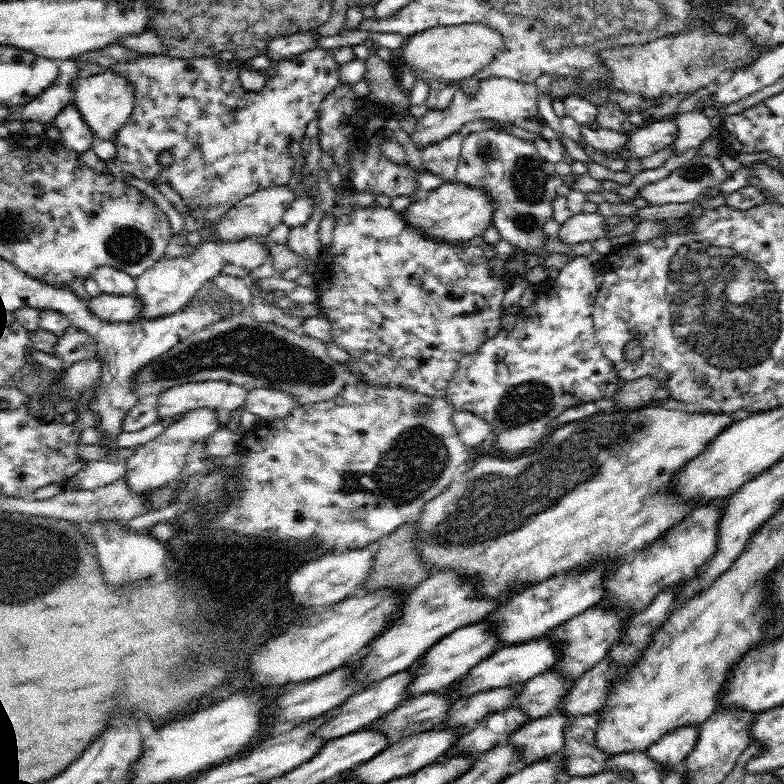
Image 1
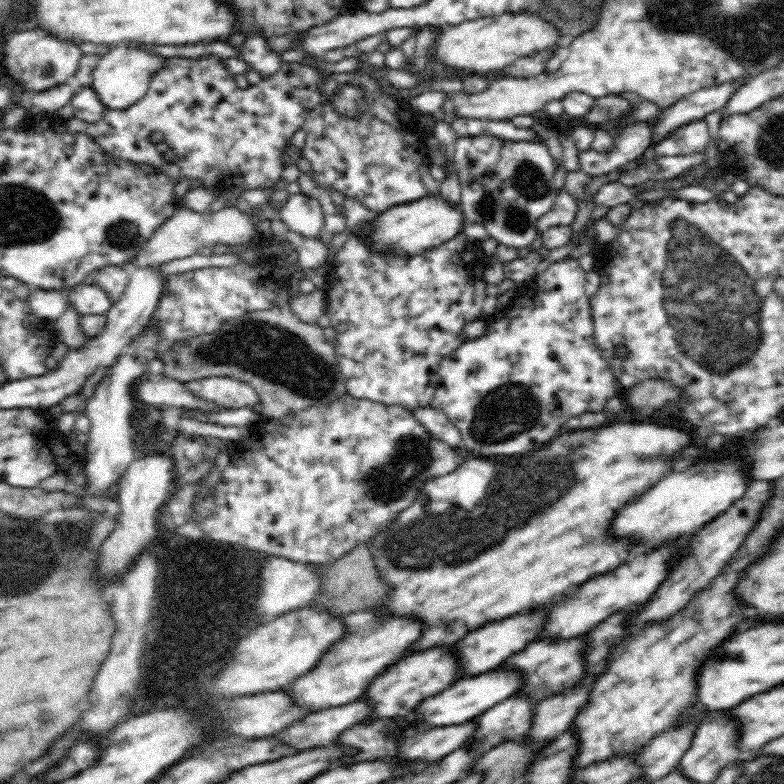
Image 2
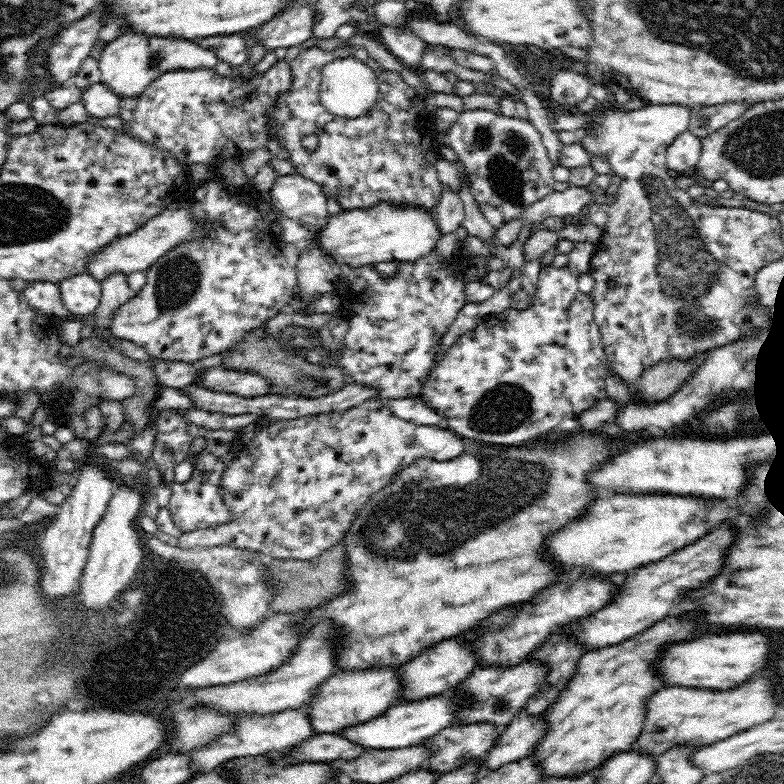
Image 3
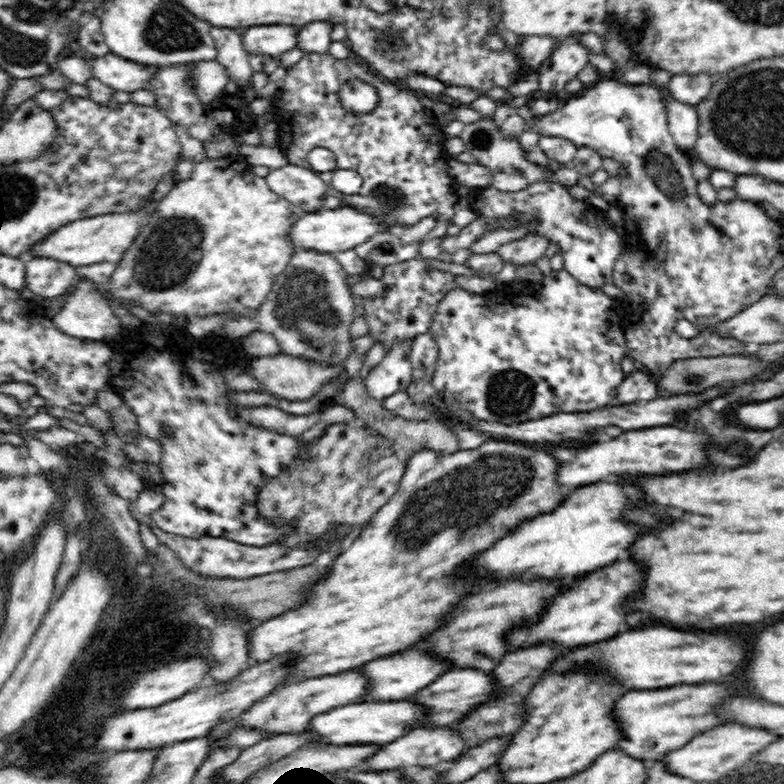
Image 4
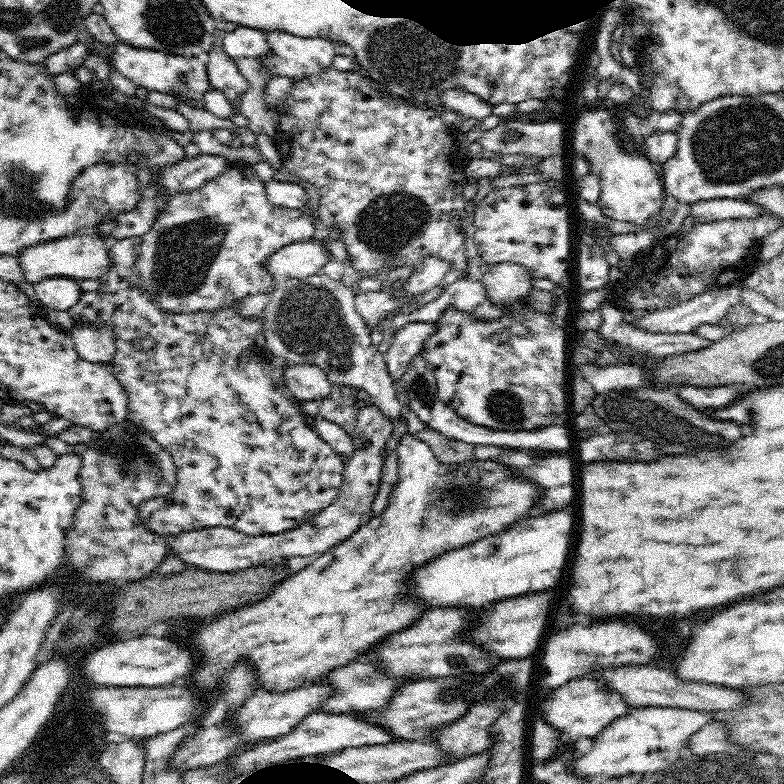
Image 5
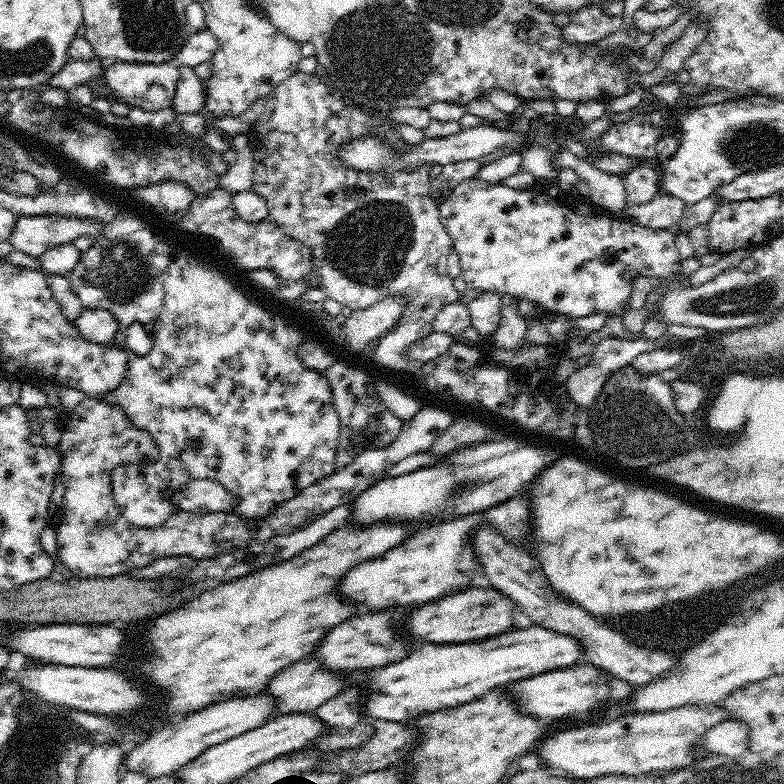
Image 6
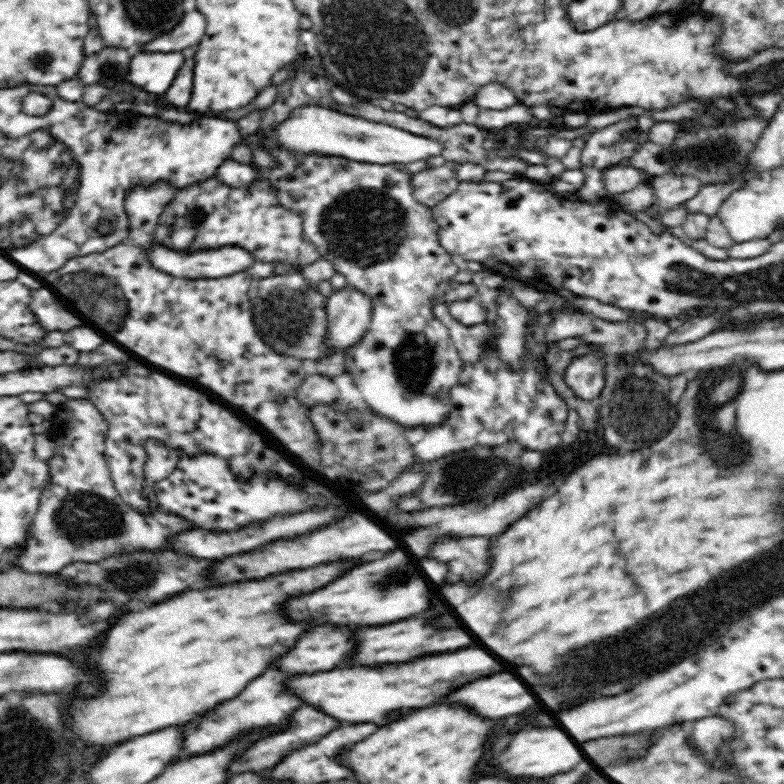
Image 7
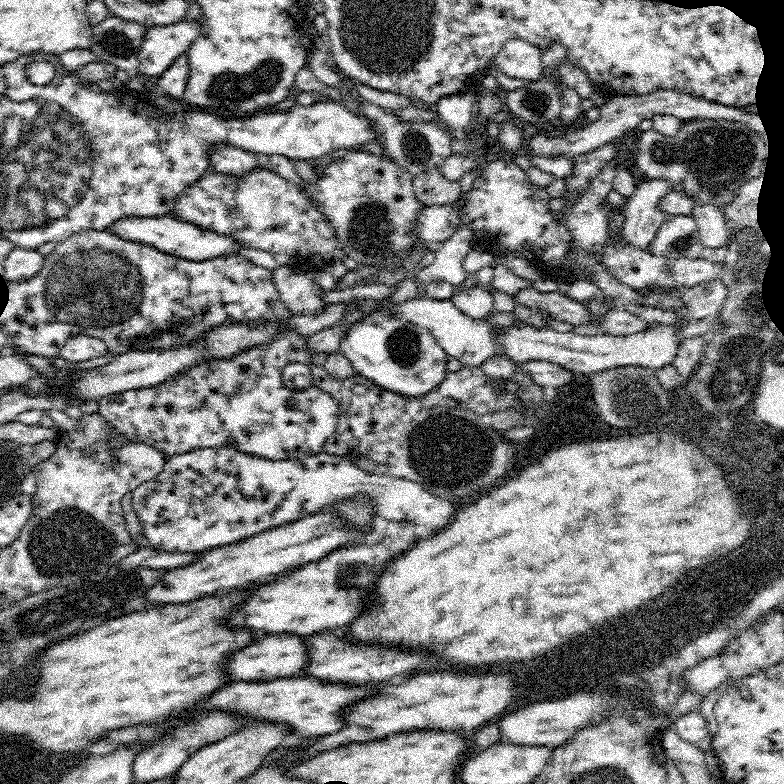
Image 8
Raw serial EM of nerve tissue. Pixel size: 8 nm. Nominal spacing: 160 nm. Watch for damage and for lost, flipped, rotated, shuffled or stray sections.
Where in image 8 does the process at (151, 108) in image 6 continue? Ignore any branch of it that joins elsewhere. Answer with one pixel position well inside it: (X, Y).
(162, 46)

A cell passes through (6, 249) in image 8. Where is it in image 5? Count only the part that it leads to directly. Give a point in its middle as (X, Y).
(86, 256)

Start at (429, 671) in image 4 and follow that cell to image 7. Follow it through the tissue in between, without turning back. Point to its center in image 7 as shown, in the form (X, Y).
(263, 704)

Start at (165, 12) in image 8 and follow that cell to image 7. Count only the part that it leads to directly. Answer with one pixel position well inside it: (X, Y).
(190, 32)

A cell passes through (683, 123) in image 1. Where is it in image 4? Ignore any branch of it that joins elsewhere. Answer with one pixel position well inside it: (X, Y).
(683, 122)

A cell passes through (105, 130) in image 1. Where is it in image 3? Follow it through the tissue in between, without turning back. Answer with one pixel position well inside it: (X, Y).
(130, 66)

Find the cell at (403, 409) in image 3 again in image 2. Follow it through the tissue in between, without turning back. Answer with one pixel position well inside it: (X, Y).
(435, 421)

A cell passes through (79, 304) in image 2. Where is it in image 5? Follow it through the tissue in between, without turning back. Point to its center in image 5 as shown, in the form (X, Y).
(59, 294)

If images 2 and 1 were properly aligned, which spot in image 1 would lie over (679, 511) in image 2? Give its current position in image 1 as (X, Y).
(679, 495)

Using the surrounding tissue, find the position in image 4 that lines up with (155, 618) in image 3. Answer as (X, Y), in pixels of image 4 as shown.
(137, 636)

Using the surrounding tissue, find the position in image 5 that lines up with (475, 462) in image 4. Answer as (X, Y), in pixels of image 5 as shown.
(476, 475)

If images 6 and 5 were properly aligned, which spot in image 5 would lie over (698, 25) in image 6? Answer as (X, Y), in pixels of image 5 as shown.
(685, 17)

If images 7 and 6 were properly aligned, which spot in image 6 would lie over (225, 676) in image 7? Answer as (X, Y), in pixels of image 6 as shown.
(220, 676)

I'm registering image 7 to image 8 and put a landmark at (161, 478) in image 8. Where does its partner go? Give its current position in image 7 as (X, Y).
(166, 461)

